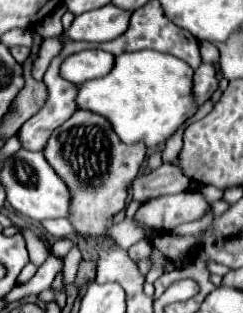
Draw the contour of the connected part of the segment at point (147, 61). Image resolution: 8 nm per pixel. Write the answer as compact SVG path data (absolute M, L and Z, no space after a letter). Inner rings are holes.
M155 50L117 56L111 74L79 86L77 104L105 116L121 142L143 142L147 148L165 144L199 110L193 96L193 68L175 56Z

